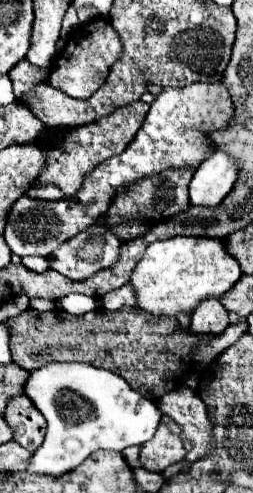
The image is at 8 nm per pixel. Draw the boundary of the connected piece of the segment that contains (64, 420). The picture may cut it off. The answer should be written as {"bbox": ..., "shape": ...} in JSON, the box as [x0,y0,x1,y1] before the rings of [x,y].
{"bbox":[24,363,162,475],"shape":[[[48,363],[40,371],[30,371],[24,393],[44,415],[44,419],[50,421],[50,427],[46,429],[46,439],[30,461],[28,471],[32,473],[64,475],[76,469],[96,449],[122,451],[130,445],[142,445],[154,437],[154,431],[162,419],[158,405],[142,397],[138,391],[134,391],[120,375],[114,375],[112,371],[98,369],[86,363]]]}

